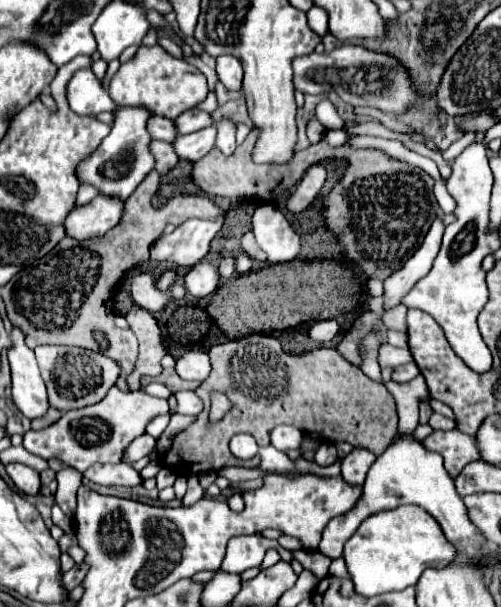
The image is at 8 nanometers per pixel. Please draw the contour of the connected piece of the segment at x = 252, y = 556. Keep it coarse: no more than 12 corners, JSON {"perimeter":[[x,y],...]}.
{"perimeter":[[261,535],[233,537],[221,565],[227,573],[259,567],[265,551],[292,552]]}

